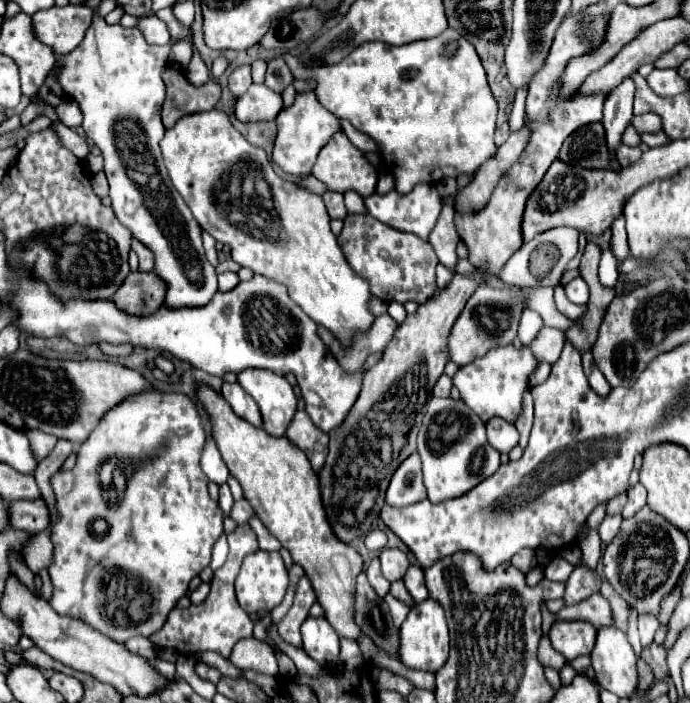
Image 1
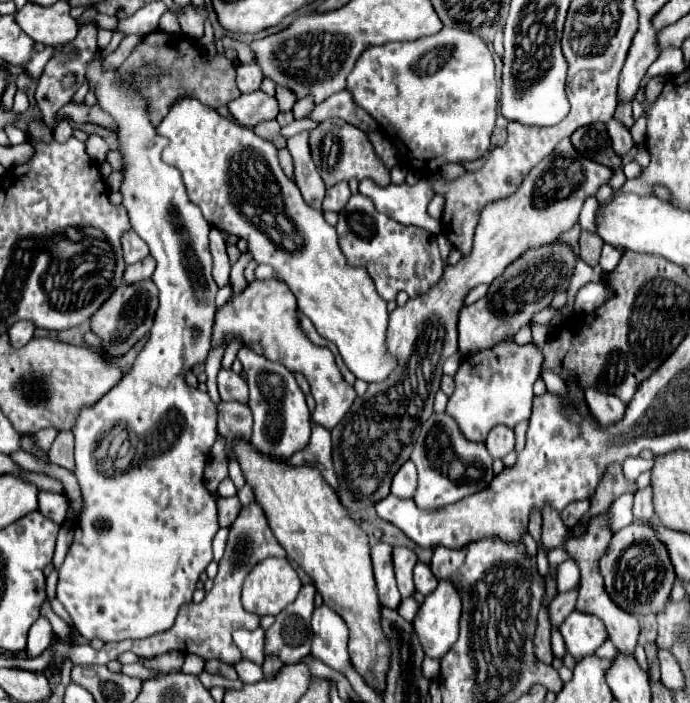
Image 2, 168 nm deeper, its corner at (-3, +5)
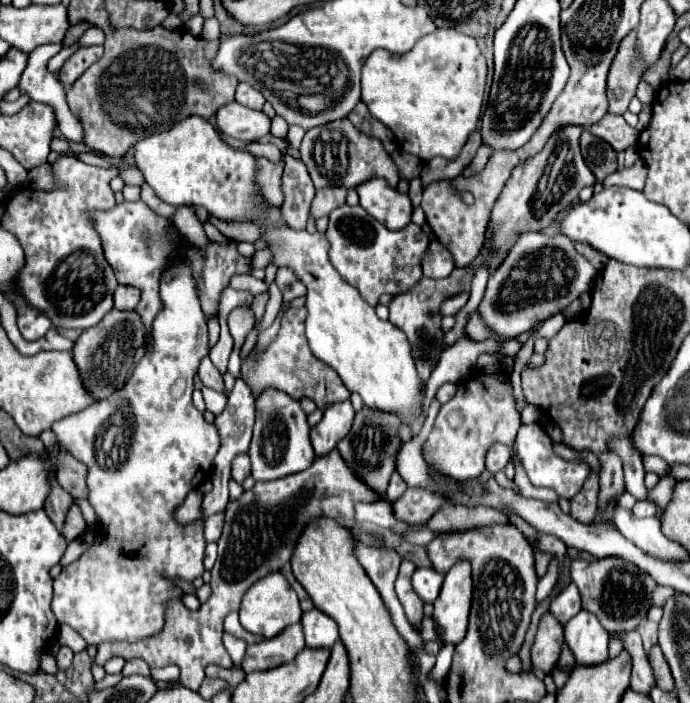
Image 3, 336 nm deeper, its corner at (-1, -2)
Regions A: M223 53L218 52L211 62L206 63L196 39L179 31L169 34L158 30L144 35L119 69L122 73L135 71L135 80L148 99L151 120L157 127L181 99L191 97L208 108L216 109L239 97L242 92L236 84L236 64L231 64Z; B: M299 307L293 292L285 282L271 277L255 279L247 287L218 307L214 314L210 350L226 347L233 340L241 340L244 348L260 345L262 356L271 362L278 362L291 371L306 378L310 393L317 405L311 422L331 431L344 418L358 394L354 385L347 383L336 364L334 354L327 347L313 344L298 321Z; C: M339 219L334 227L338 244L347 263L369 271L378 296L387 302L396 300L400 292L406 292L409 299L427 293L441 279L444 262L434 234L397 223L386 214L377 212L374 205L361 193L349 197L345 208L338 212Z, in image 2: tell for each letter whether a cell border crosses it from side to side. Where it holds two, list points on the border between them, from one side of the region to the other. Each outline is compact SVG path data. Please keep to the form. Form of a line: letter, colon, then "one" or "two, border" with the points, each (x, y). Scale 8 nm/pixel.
A: one
B: one
C: one

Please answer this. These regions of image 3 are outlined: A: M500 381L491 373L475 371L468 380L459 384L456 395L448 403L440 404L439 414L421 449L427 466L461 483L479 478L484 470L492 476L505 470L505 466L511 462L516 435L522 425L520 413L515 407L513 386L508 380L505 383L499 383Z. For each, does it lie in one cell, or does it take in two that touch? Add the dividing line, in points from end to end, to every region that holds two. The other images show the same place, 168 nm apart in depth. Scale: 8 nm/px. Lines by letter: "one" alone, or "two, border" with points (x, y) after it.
A: two, border (512, 447), (495, 442), (485, 453), (484, 466), (486, 469)

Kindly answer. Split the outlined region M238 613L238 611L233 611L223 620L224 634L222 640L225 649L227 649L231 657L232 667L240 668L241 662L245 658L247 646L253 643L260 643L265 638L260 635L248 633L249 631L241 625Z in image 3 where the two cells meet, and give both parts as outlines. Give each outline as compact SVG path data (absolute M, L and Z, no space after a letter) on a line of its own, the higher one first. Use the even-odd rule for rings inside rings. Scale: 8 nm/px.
M233 611L232 613L229 613L227 617L225 617L225 620L223 620L224 632L231 633L236 637L239 637L239 639L244 639L247 645L260 643L261 641L265 640L265 638L261 637L260 635L253 635L253 633L248 633L249 631L247 631L245 628L243 628L243 625L241 625L241 620L238 613L238 611Z
M224 632L222 640L225 649L227 649L231 657L233 663L232 667L240 668L248 646L246 641L227 632Z

